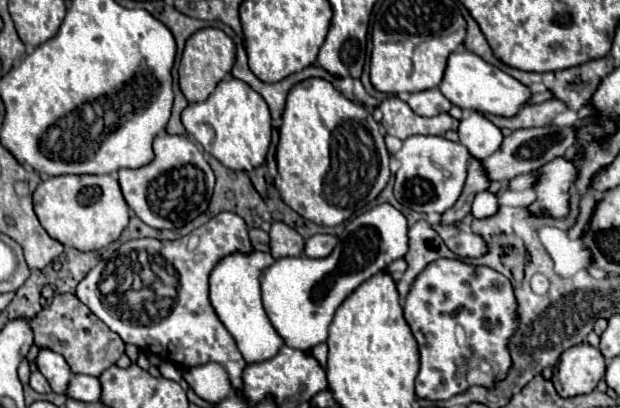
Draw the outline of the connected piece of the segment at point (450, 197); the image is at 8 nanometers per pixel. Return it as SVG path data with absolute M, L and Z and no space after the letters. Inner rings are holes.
M412 135L408 139L402 141L402 149L394 153L394 159L400 163L396 175L394 175L394 197L398 203L402 203L404 207L418 211L418 213L444 213L446 209L450 209L464 187L466 181L466 171L468 171L468 149L460 143L452 143L444 137L434 137L434 135ZM444 171L450 173L450 177L444 175Z

